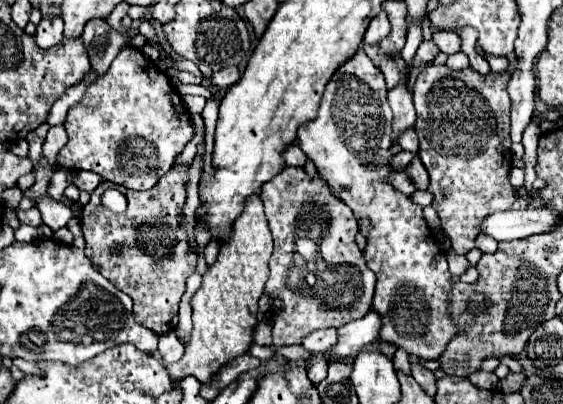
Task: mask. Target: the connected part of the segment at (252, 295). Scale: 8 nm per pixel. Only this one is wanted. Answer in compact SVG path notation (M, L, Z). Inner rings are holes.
M252 194L244 202L242 214L234 220L232 234L222 242L218 258L208 266L202 286L192 296L192 338L186 346L186 354L178 364L166 366L174 380L182 376L196 376L200 382L208 382L228 360L246 354L252 344L252 330L256 326L258 298L262 296L268 280L268 258L272 254L272 234L264 218L264 206L258 194Z

